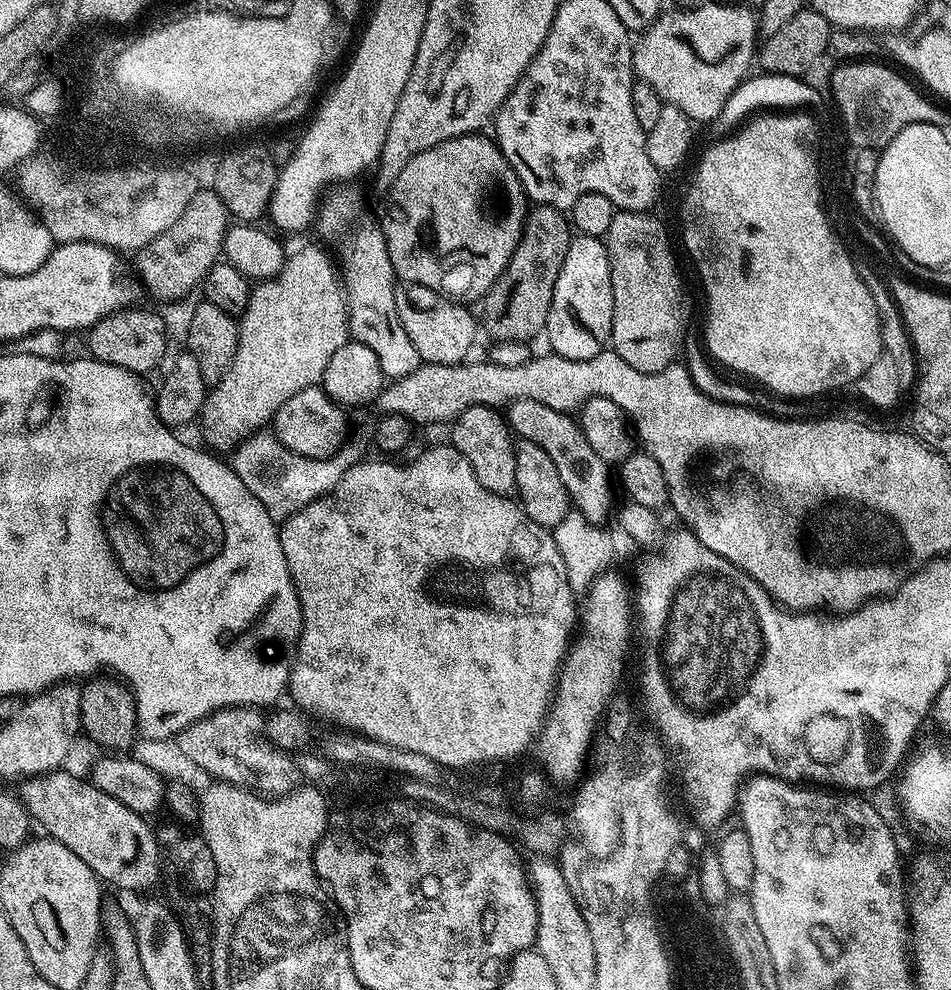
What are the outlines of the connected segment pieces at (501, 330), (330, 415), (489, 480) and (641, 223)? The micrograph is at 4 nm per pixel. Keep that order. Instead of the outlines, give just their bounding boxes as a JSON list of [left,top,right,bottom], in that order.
[[482,204,570,342],[274,386,350,460],[451,404,516,495],[604,210,684,372]]

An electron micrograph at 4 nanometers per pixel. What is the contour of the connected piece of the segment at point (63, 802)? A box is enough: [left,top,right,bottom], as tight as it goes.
[18,770,162,892]

